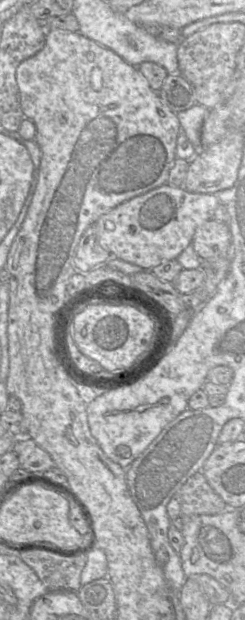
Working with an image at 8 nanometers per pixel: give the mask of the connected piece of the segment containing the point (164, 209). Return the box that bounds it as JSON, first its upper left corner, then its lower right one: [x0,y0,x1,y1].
[93,184,221,270]

